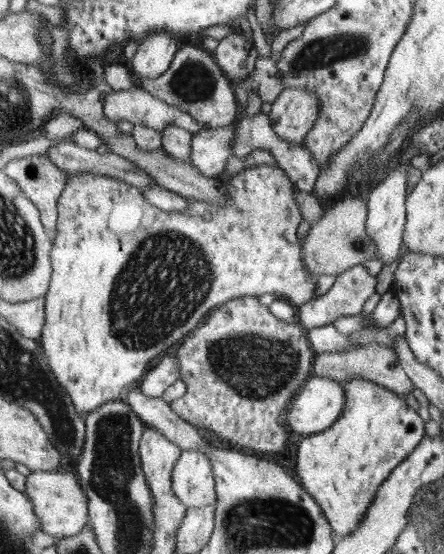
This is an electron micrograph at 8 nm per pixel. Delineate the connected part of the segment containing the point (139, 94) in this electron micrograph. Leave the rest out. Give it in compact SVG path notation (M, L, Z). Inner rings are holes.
M134 87L104 93L103 112L115 123L125 119L159 132L168 126L186 129L193 135L202 130L202 126L190 114L150 95L146 90Z

